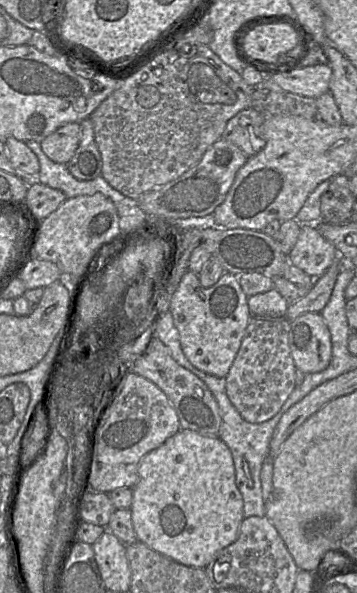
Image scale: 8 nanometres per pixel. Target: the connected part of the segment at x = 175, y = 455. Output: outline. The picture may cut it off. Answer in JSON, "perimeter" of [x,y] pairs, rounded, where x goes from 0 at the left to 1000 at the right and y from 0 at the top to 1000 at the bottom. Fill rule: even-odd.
{"perimeter":[[[504,723],[392,776],[387,801],[364,853],[387,912],[504,951],[571,960],[616,927],[664,909],[683,875],[681,838],[658,813],[650,766],[613,737]]]}

